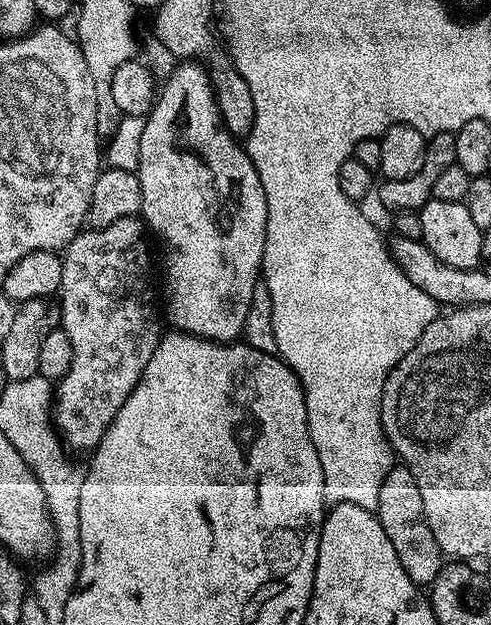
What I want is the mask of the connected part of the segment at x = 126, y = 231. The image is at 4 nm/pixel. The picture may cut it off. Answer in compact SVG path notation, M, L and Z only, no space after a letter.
M128 216L119 218L119 222L111 222L111 226L90 227L78 232L77 237L63 249L59 328L70 339L73 357L65 376L55 384L53 423L62 441L72 451L74 448L77 452L88 453L97 447L103 434L107 434L115 414L119 414L119 406L123 406L131 390L135 390L163 335L163 327L157 321L157 308L153 305L153 280L149 277L153 272L153 260L149 257L145 236L146 225L137 216Z

